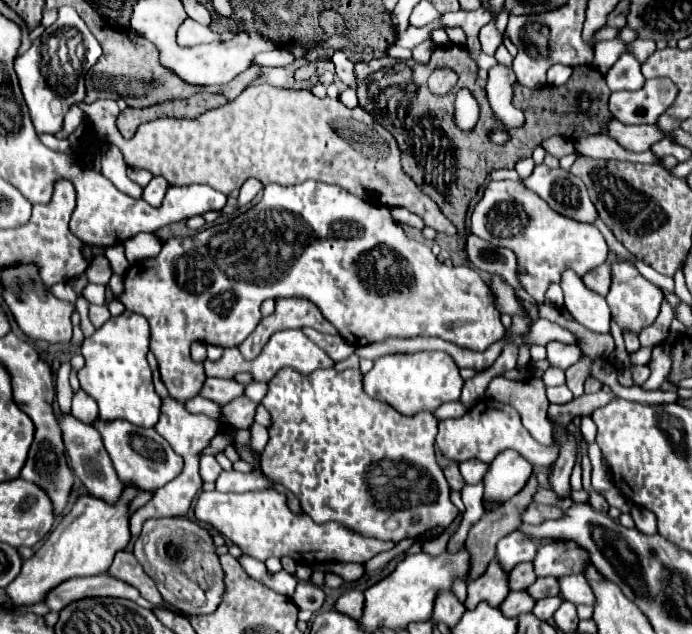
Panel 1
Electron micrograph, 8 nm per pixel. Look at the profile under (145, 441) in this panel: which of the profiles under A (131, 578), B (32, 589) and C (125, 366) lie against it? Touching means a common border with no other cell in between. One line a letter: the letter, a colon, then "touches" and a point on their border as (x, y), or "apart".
A: apart
B: touches (133, 483)
C: touches (127, 421)

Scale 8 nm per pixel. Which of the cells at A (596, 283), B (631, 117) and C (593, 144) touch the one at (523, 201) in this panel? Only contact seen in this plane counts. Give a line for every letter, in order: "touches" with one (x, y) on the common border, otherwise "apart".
A: touches (594, 267)
B: apart
C: apart

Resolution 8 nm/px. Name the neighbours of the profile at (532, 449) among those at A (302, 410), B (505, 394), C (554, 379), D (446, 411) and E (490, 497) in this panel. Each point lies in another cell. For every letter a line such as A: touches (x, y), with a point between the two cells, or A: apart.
A: touches (436, 431)
B: touches (520, 420)
C: apart
D: touches (453, 417)
E: touches (515, 451)

